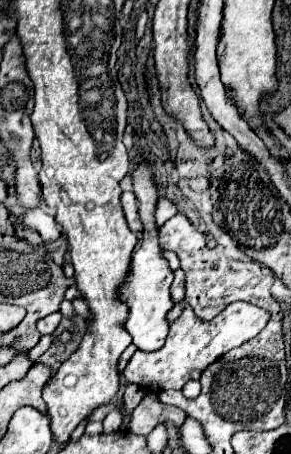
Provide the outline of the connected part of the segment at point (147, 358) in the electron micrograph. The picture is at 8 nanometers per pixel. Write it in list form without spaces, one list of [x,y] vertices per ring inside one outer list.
[[[243,301],[227,305],[211,321],[201,321],[191,307],[185,307],[181,317],[171,323],[163,349],[155,353],[143,353],[137,349],[129,359],[123,375],[129,383],[135,383],[143,389],[181,389],[189,379],[199,379],[203,369],[217,357],[261,333],[269,323],[269,317],[271,315],[265,309]]]

